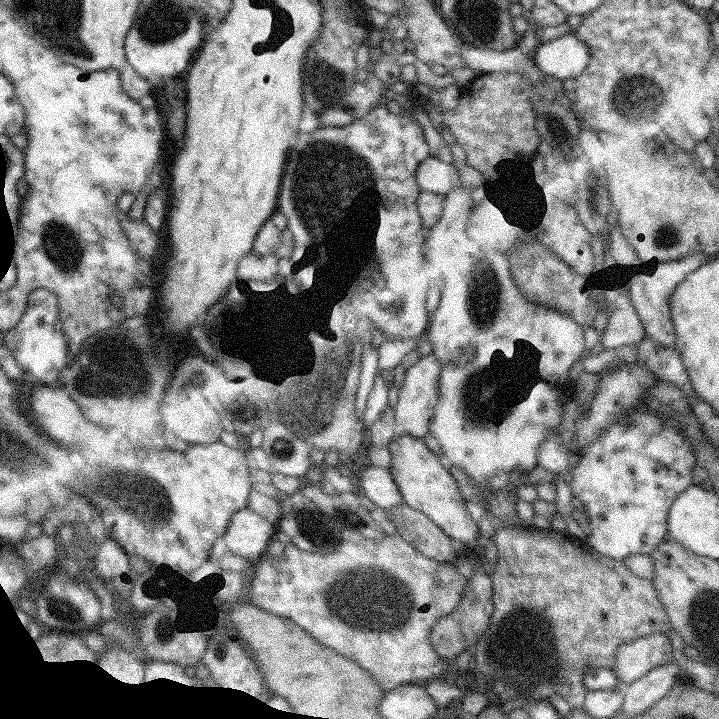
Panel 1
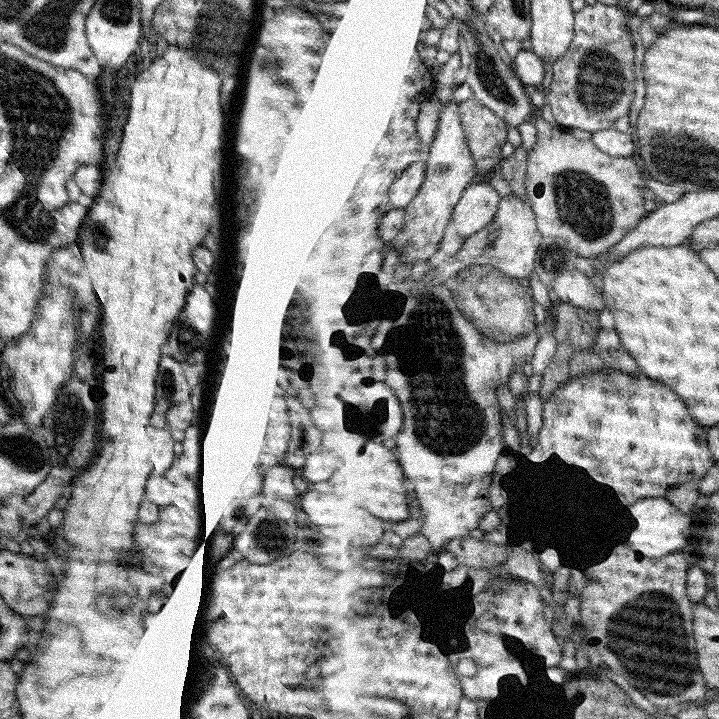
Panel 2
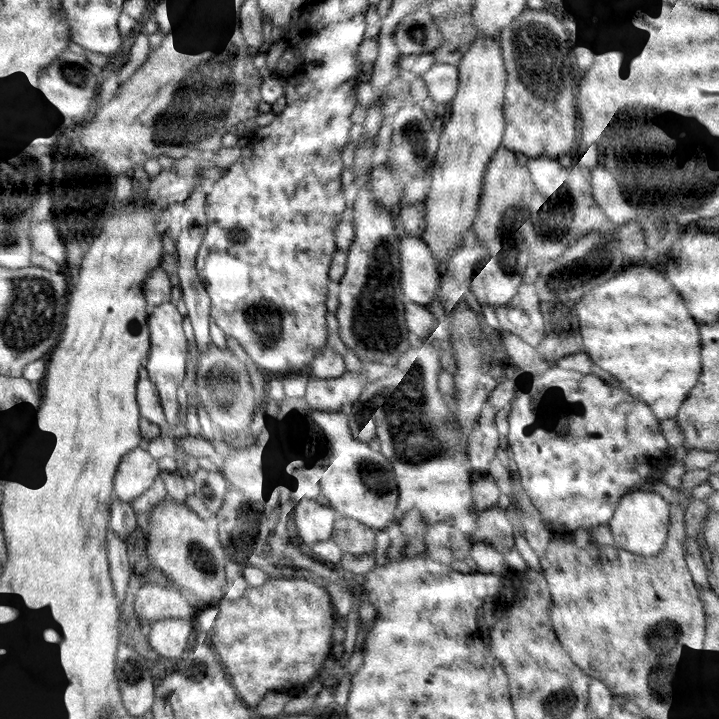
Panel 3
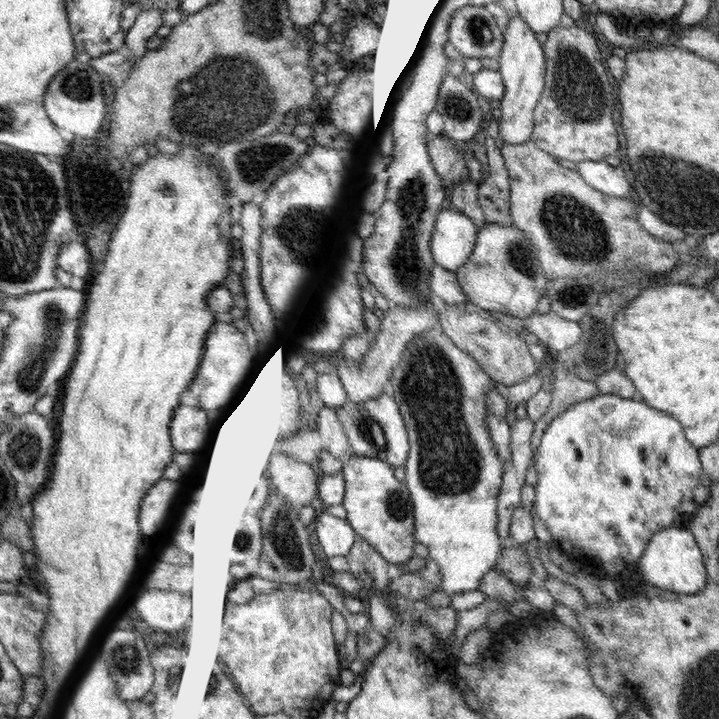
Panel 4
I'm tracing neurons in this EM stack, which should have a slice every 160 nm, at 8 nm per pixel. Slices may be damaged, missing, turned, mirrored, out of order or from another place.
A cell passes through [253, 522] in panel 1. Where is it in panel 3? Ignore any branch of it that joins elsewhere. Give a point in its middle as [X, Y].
[167, 638]

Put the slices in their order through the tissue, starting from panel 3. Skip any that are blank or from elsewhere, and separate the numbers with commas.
3, 4, 2, 1

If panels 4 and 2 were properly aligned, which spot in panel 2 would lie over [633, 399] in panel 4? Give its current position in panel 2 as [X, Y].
[624, 360]

